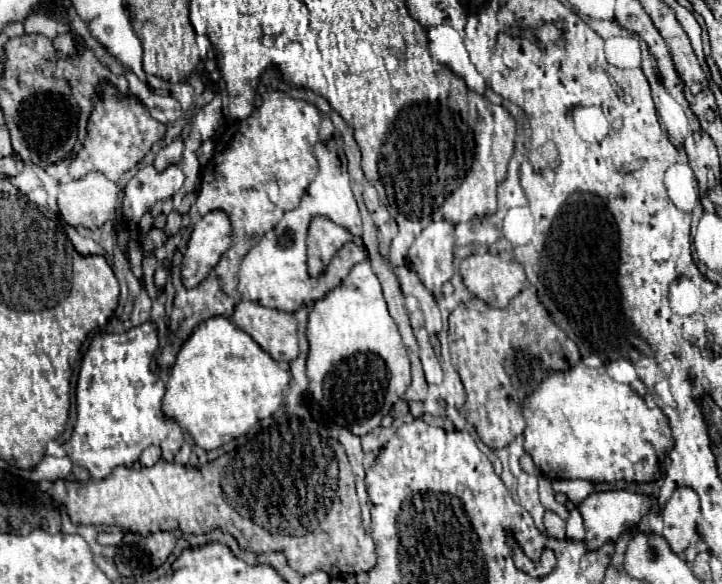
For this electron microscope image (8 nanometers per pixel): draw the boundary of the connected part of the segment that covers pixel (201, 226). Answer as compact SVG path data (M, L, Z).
M209 212L195 226L181 264L185 288L195 288L219 262L231 244L231 224L227 214Z

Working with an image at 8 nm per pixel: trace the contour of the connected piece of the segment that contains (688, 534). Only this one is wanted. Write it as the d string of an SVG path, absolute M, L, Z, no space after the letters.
M681 486L673 492L663 508L663 536L667 538L671 550L683 552L697 532L699 516L699 496L693 488Z

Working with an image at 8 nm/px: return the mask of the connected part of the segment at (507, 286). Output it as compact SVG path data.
M473 254L459 266L467 290L489 306L507 306L525 286L525 270L517 260L503 260L499 254Z

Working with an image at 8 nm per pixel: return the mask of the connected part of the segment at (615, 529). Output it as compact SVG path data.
M615 490L615 492L593 492L589 494L577 508L583 516L585 522L585 542L587 546L591 546L591 550L597 550L603 546L603 542L615 542L629 526L635 526L651 508L653 498L649 496L641 496L641 494L633 494L627 490Z

